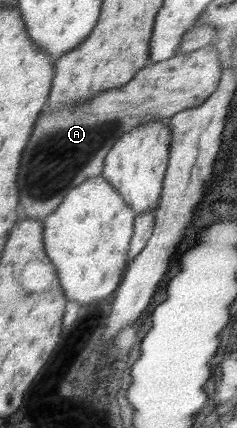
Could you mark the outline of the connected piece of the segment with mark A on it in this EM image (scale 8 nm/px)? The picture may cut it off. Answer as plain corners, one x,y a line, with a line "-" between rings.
207,45
192,53
149,63
123,87
103,91
79,107
63,107
61,111
45,108
37,117
19,163
16,184
25,218
41,219
53,214
73,187
102,175
105,156
117,139
131,129
205,103
217,89
221,74
221,60

